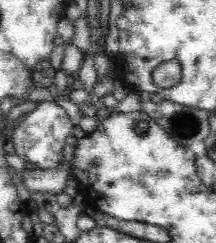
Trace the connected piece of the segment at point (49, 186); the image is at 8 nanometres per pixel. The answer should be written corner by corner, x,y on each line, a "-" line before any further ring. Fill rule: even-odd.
68,136
63,147
63,158
61,169
57,171
38,170
19,170
19,176
27,190
35,190
39,193
53,193
58,195
63,192
67,182
67,172
71,171
71,160
75,150
76,138

